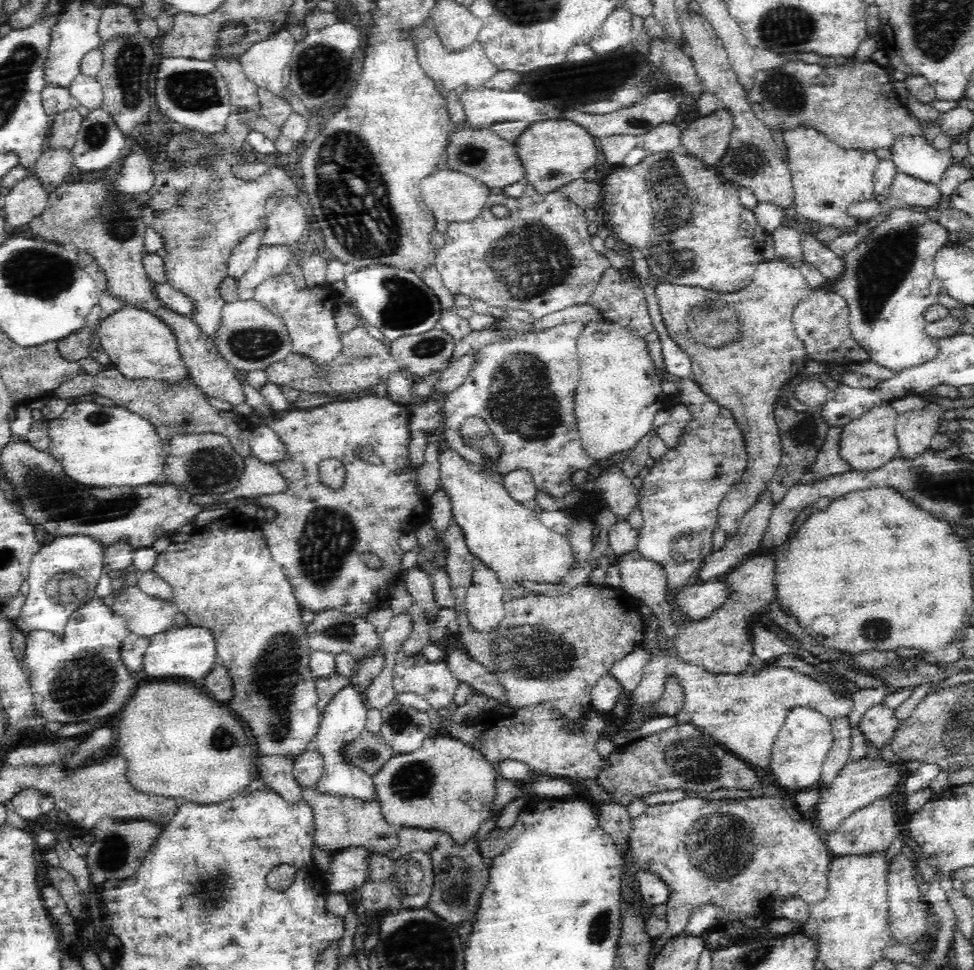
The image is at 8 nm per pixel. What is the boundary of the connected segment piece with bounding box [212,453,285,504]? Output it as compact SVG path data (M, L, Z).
M252 453L244 457L244 462L245 470L240 477L238 486L224 492L218 501L212 504L237 497L252 498L254 495L276 492L285 487L284 479L271 463L258 460Z

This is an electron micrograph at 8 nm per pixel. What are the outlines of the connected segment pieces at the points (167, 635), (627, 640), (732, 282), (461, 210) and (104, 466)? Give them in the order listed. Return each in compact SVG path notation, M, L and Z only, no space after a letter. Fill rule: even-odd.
M189 623L179 628L175 624L150 637L150 646L144 656L144 671L148 676L154 676L153 679L200 682L217 664L216 644L216 637L210 627Z
M452 516L445 524L446 540L451 547L446 575L450 581L450 591L454 595L454 608L459 631L453 635L454 645L468 658L480 662L488 671L497 674L511 693L509 706L522 708L547 703L559 711L562 717L576 718L590 708L590 694L596 680L615 662L622 660L644 641L646 620L639 612L636 597L626 593L622 587L613 588L598 585L581 585L572 590L555 595L538 591L529 592L526 598L506 601L508 612L502 614L502 622L489 629L478 629L470 621L466 609L466 592L471 586L474 564L477 556L468 547L466 530Z
M677 150L662 151L652 155L648 155L642 159L633 168L623 168L620 166L616 171L610 173L605 181L603 191L604 212L606 219L611 229L618 234L620 241L632 244L638 247L642 254L642 259L645 259L648 265L649 274L660 283L674 283L682 286L699 286L706 290L711 290L720 293L731 293L742 290L747 284L752 282L756 267L762 264L767 259L764 257L766 252L766 238L768 238L768 230L762 226L762 223L757 219L755 210L748 208L742 204L738 195L738 185L731 183L728 179L720 174L718 169L706 166L697 158L692 158Z
M437 170L422 179L421 197L426 204L427 209L434 214L435 220L444 220L446 222L468 222L480 214L490 194L488 188L472 177L465 174L454 172L453 170Z
M94 401L72 402L65 411L48 421L50 442L48 451L60 460L70 478L92 487L112 485L137 485L162 481L165 461L164 442L149 419L123 406L103 406Z

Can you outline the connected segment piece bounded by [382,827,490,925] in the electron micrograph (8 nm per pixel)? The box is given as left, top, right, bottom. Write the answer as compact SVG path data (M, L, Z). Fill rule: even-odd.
M400 827L397 835L398 844L394 850L382 854L384 857L396 862L398 858L406 854L423 852L431 862L434 880L430 896L424 904L426 908L446 922L455 925L462 920L471 919L490 876L489 867L484 864L484 856L478 845L480 836L474 833L466 840L458 842L449 831L425 827Z

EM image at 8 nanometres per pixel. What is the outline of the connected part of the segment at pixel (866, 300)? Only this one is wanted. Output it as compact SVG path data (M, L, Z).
M900 200L896 206L884 204L884 218L872 222L858 244L844 252L841 269L828 280L830 288L848 301L850 328L854 338L872 356L872 361L885 368L901 372L906 368L926 364L941 356L939 337L926 333L926 312L938 301L941 282L936 277L934 262L950 244L950 230L928 216L928 207L913 206Z

